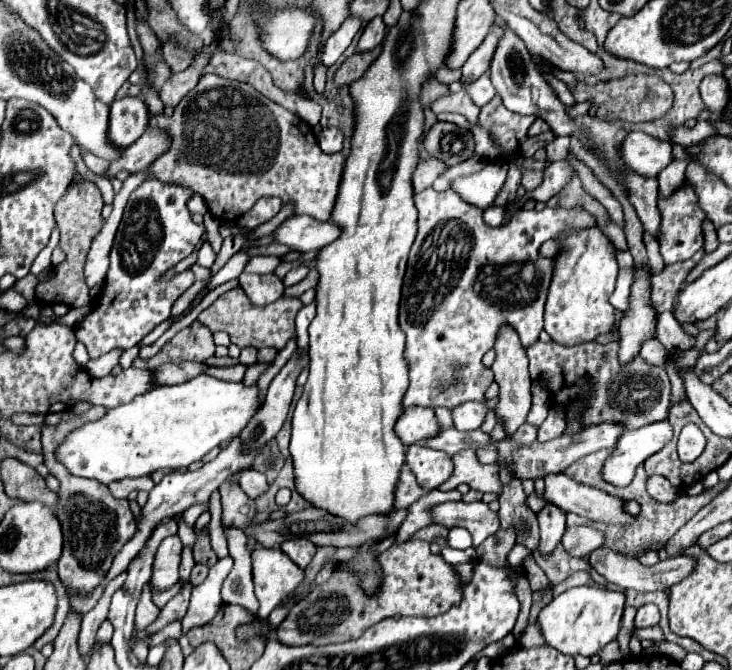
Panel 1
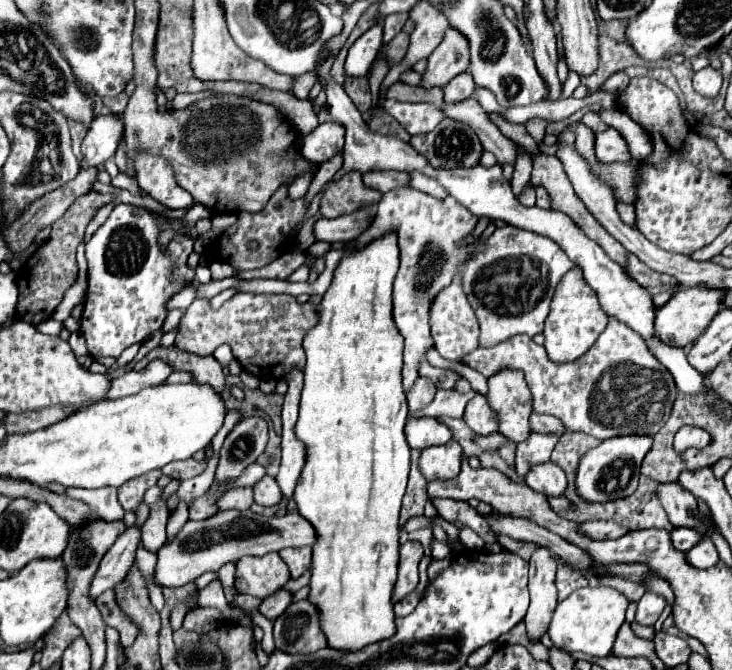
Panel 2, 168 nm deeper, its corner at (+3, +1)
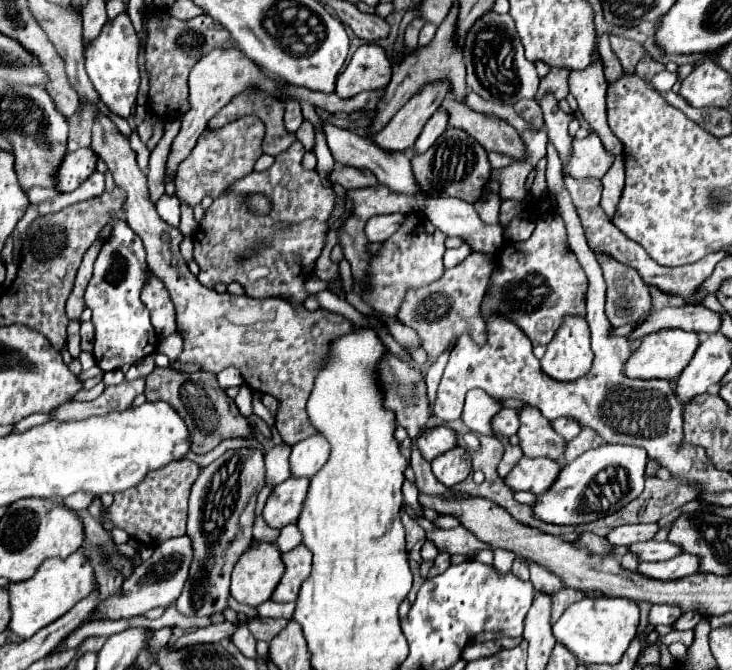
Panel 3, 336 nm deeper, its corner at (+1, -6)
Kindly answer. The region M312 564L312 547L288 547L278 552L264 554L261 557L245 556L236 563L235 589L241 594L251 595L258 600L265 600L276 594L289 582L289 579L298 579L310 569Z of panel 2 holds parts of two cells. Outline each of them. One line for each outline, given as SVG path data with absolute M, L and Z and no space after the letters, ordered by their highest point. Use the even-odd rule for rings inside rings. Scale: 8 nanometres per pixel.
M288 547L278 553L289 567L291 578L298 579L311 567L312 547Z
M278 552L240 558L236 569L235 589L261 601L276 594L291 579L289 567Z

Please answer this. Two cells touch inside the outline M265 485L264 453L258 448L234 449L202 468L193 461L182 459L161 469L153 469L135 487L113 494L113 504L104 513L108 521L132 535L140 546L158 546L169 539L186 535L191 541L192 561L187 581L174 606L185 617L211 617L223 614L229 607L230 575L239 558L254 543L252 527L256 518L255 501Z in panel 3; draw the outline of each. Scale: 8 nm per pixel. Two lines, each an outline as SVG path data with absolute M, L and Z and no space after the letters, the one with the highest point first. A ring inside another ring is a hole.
M259 449L227 451L206 467L200 468L188 498L186 536L191 541L192 561L187 581L175 601L185 617L211 617L229 607L230 575L239 558L254 540L255 501L266 485L264 453Z
M185 459L153 469L135 487L113 494L115 499L110 508L105 509L105 517L116 528L132 535L140 546L158 546L169 539L182 537L186 535L188 498L199 473L199 465Z

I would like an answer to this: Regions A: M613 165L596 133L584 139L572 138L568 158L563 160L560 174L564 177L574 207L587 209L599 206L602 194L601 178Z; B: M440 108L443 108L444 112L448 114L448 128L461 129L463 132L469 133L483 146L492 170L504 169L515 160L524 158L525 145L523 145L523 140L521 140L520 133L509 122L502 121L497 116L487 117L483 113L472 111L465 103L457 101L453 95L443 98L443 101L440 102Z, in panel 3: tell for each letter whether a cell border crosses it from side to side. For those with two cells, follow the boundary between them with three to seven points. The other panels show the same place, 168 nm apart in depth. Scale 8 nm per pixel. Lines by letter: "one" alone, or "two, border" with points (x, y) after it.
A: two, border (564, 177), (568, 175), (573, 179), (585, 179), (588, 177), (599, 179)
B: two, border (487, 152), (489, 150), (496, 150), (509, 154), (515, 159)

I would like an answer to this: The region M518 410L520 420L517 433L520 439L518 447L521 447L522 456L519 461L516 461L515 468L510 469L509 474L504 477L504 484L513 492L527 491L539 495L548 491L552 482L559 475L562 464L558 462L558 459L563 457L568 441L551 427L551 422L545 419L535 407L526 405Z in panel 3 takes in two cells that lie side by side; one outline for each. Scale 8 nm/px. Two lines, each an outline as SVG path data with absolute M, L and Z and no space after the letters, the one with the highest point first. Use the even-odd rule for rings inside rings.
M523 406L519 410L520 426L517 433L522 454L527 457L547 457L558 461L565 453L568 441L551 427L535 407Z
M522 454L515 468L504 477L504 484L513 492L527 491L539 495L549 490L561 469L562 464L554 459Z

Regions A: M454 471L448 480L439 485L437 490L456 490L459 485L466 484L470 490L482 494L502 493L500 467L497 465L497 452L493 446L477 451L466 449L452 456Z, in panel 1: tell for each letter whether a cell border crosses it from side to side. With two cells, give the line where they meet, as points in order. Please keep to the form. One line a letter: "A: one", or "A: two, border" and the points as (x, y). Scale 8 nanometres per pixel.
A: two, border (475, 451), (475, 457), (480, 463), (496, 464)

